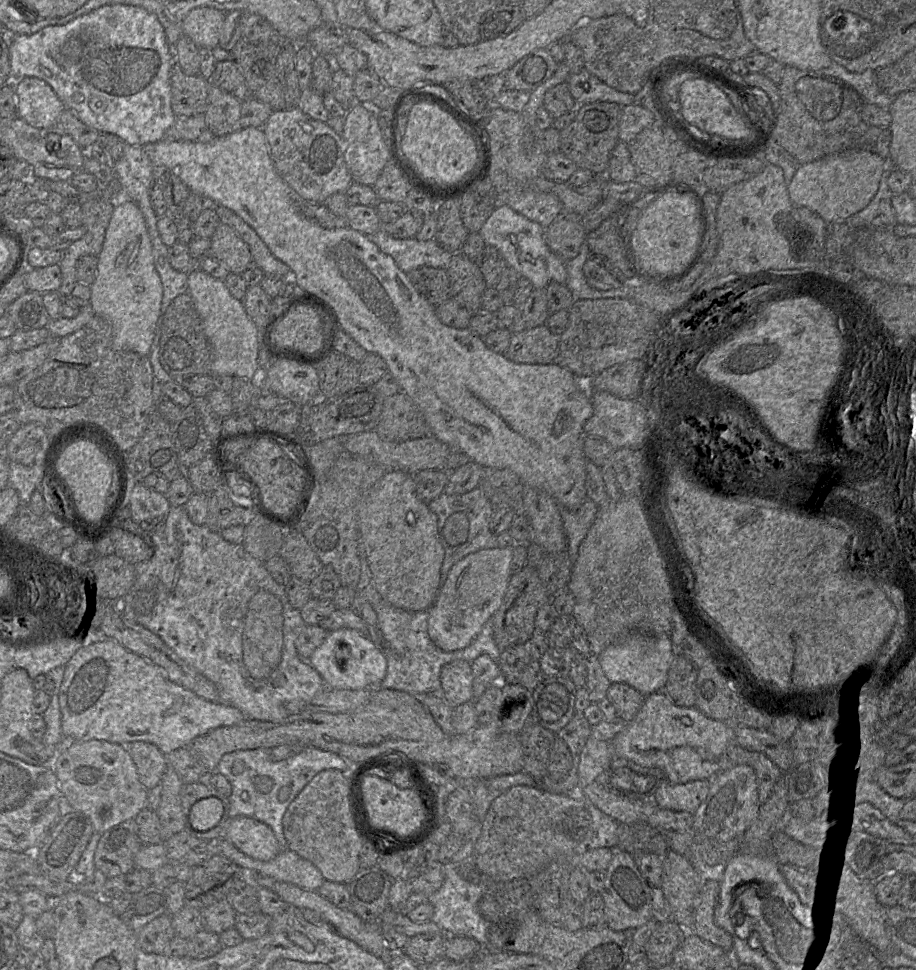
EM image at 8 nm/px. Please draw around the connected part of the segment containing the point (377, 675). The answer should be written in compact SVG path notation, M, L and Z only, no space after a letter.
M355 629L328 631L324 642L313 652L309 663L323 678L326 687L343 690L371 690L380 685L387 671L387 658L368 635Z

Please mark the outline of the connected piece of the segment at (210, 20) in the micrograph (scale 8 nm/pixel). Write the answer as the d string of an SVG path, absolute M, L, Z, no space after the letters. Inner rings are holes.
M211 7L192 9L182 23L183 35L199 48L214 49L219 45L225 13Z

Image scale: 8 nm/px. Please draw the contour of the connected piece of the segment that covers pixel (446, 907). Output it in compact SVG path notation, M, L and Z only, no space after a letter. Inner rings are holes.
M459 863L443 865L444 883L427 901L433 905L431 921L437 924L447 936L464 936L486 945L488 922L478 910L480 899L487 893L484 888L471 882L458 872Z

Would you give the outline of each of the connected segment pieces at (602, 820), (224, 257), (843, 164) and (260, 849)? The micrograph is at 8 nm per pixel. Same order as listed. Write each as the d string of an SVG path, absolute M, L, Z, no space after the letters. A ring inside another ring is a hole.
M586 799L586 807L590 814L590 826L582 841L575 847L575 854L581 856L584 852L595 848L618 848L618 828L620 823L600 811Z
M220 223L210 241L211 257L223 263L229 273L241 275L252 262L248 245L227 224Z
M846 149L812 162L801 164L787 186L789 198L794 206L808 208L818 214L826 223L846 221L870 203L878 191L882 174L887 165L887 159L871 151L861 149Z
M247 816L229 818L225 838L245 855L260 861L269 861L281 851L272 829Z

